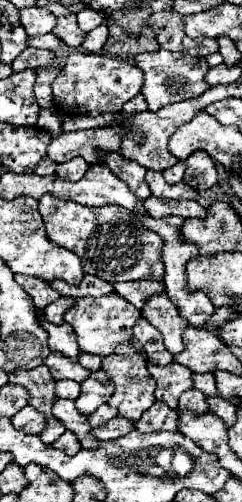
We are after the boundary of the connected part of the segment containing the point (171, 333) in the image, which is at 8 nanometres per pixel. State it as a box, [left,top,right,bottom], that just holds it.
[142,292,188,354]

